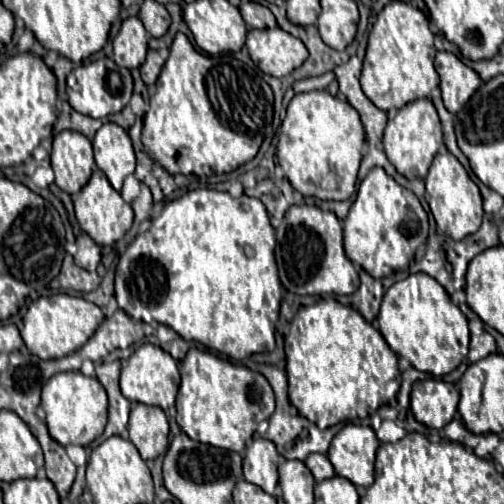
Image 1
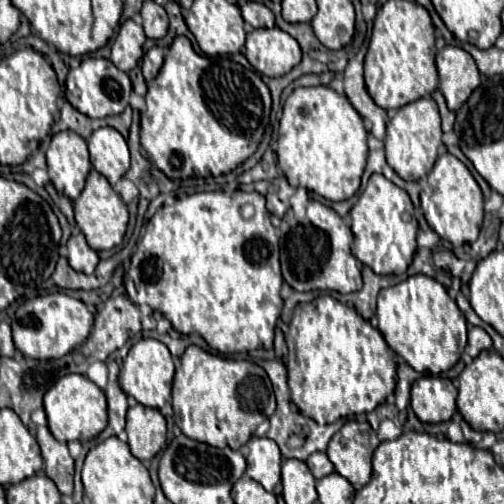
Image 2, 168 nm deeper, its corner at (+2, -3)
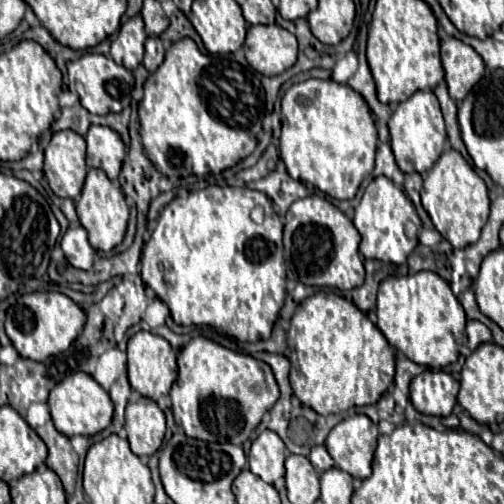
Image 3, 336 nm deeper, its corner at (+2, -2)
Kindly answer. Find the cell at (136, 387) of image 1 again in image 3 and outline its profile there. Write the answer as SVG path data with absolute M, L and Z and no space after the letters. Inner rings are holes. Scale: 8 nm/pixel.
M138 331L136 335L130 337L128 341L128 381L132 389L142 393L144 397L158 399L160 395L168 395L170 387L176 381L178 367L176 367L176 353L172 351L170 343L154 335L150 331Z

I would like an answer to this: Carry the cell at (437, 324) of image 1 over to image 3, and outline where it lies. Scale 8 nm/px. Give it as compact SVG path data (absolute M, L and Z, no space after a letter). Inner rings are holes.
M418 271L404 277L386 277L376 300L376 325L388 343L408 359L428 367L446 367L460 356L467 317L450 285L434 271Z

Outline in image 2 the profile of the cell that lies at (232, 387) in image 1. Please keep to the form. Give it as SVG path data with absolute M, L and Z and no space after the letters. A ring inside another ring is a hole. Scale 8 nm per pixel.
M188 346L176 368L174 388L172 388L172 408L174 408L176 426L186 436L192 436L192 440L212 444L214 448L230 446L232 450L240 450L240 446L244 446L252 438L264 416L266 418L272 416L276 402L274 402L272 384L266 372L258 364L248 360L230 360L218 354L210 354L198 346Z

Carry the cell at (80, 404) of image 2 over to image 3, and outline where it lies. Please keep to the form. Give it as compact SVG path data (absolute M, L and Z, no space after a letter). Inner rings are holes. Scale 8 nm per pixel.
M74 373L68 375L64 381L60 381L52 391L48 399L48 407L52 413L52 421L60 433L66 437L74 435L96 435L104 431L110 425L112 419L112 399L108 391L104 391L88 373Z

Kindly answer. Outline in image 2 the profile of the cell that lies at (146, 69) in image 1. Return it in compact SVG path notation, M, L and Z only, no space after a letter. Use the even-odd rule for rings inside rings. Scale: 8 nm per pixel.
M158 46L150 48L150 50L144 54L144 60L142 60L142 74L144 74L144 78L146 78L148 84L156 78L158 70L162 68L162 62L164 62L164 52L162 52Z

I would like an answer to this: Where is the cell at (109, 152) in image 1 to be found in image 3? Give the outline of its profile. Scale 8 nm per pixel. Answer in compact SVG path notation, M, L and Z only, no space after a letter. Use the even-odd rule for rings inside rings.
M92 125L86 135L86 165L102 169L110 181L116 181L126 157L124 143L116 131L102 125Z

